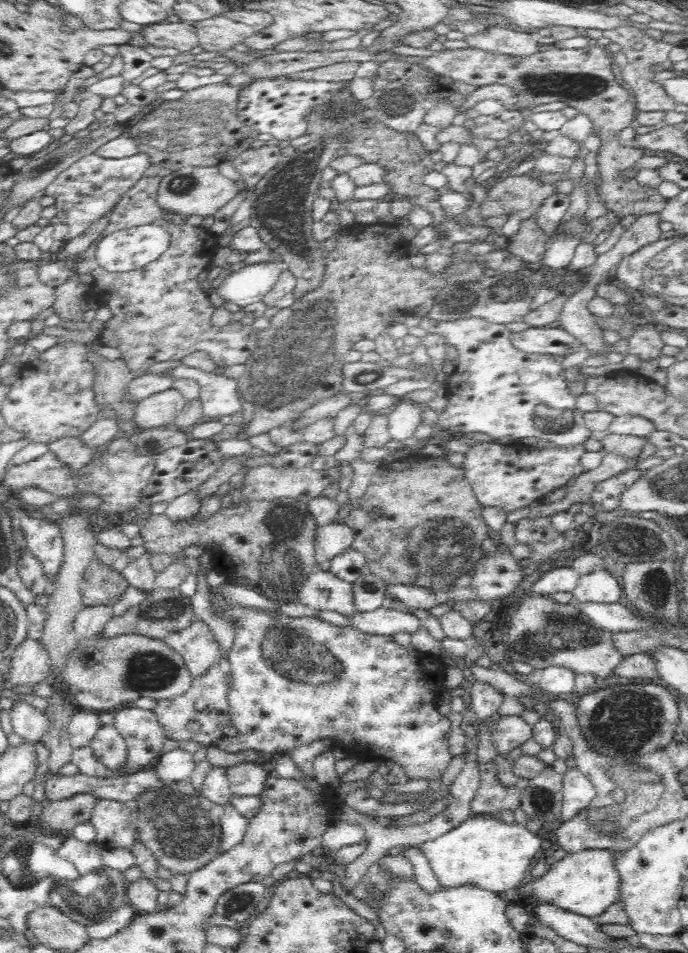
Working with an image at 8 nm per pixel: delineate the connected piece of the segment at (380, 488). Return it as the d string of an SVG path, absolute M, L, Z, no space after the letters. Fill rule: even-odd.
M416 454L411 457L406 457L405 459L400 459L399 461L388 460L383 466L380 466L380 468L374 472L372 478L370 478L366 492L358 498L354 509L344 518L343 524L350 527L351 530L354 530L355 536L351 548L363 555L366 559L365 565L371 570L374 576L380 577L388 585L407 582L414 586L421 586L424 590L430 590L432 593L448 592L450 586L453 585L453 582L458 577L462 574L470 574L474 566L478 564L478 560L480 560L483 552L482 544L484 544L484 540L488 540L490 537L490 529L482 517L483 508L484 507L477 501L471 484L465 479L464 466L456 467L450 465L446 460L442 461L442 459L434 459ZM377 507L381 510L380 517L377 519L370 518L369 513Z

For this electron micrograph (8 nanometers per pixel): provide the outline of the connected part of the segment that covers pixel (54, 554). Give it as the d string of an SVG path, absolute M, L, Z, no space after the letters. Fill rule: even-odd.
M18 510L16 517L20 521L27 549L40 561L43 575L56 583L64 556L64 543L58 526L56 523L43 523L22 510Z

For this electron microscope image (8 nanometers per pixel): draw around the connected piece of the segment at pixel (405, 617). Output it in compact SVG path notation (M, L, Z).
M384 607L372 612L356 612L351 618L351 626L368 634L393 636L398 632L416 634L423 626L414 614L386 609Z

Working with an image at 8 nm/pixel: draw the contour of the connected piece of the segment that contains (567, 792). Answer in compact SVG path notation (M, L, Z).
M578 768L568 769L563 775L562 820L570 820L579 810L589 806L595 794L594 786L583 773L578 771Z

